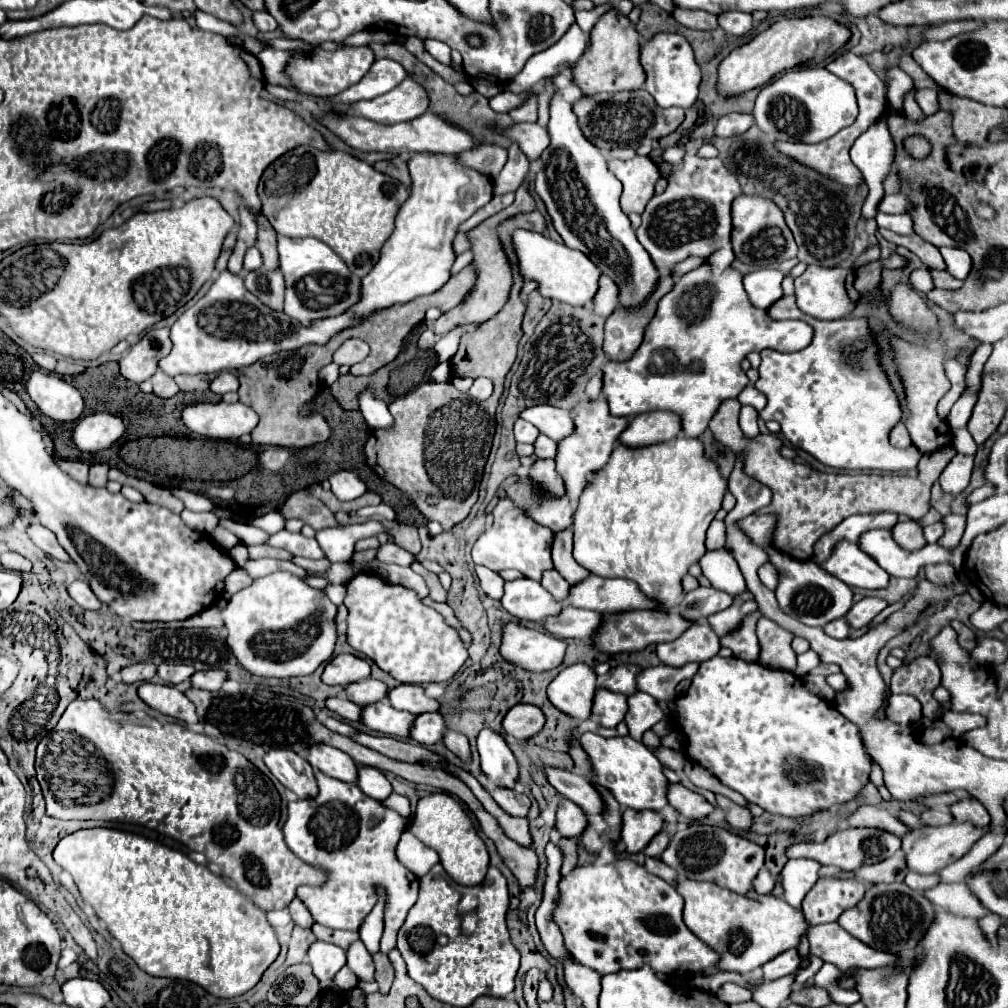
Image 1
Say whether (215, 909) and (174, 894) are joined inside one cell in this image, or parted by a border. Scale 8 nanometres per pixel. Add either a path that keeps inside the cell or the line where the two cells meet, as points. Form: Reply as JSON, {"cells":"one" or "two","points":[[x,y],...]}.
{"cells":"one","points":[[214,913]]}

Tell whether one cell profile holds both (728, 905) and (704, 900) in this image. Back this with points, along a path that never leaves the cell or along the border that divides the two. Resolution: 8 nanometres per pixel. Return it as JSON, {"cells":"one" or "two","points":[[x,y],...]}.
{"cells":"one","points":[[716,901]]}

